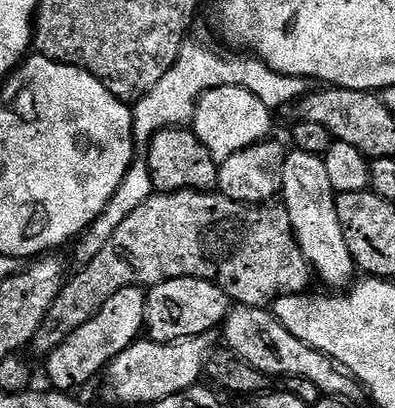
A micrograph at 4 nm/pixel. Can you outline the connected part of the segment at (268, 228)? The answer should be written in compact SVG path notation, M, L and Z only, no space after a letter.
M179 190L173 194L154 192L146 204L134 208L134 212L130 212L130 216L118 224L114 236L106 240L106 248L102 248L102 252L98 252L98 256L89 262L83 263L80 269L84 270L65 281L50 312L46 312L46 320L42 320L38 332L32 338L31 349L37 350L40 356L46 356L58 348L58 344L78 332L86 320L94 320L94 316L102 312L102 304L106 304L114 292L122 292L122 288L151 288L159 282L175 278L205 278L216 282L233 303L268 308L282 296L305 293L311 287L308 285L312 278L314 282L314 267L292 232L290 216L283 204L248 206L245 202L230 200L219 192L202 190Z

